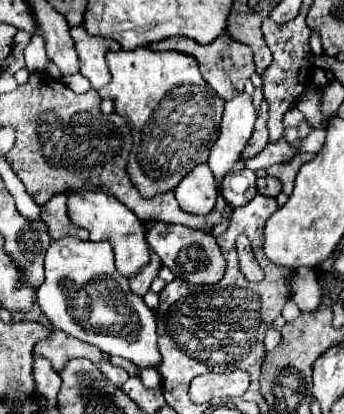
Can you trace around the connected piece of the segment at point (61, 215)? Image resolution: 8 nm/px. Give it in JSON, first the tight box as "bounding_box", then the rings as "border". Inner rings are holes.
{"bounding_box":[42,192,88,240],"border":[[[62,192],[62,194],[54,196],[50,202],[46,202],[46,206],[42,206],[42,220],[46,222],[50,236],[58,238],[58,236],[74,234],[74,236],[80,236],[82,240],[86,240],[88,238],[86,230],[78,228],[68,218],[68,206],[66,204],[68,204],[68,194]]]}

